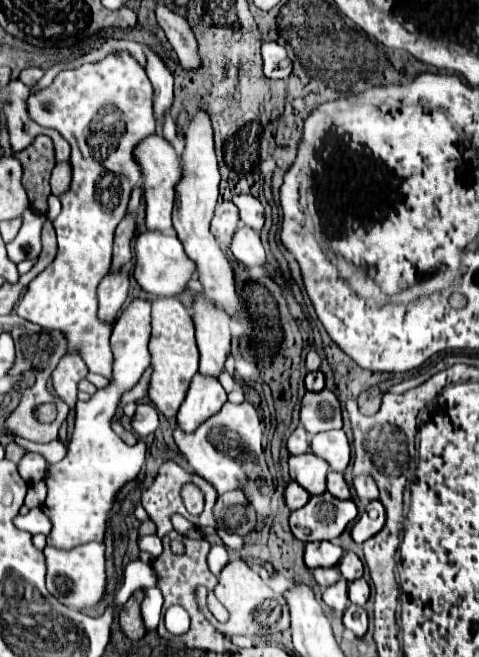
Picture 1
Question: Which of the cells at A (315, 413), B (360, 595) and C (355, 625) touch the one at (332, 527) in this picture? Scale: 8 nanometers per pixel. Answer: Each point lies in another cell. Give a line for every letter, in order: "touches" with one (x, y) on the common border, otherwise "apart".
A: apart
B: apart
C: apart

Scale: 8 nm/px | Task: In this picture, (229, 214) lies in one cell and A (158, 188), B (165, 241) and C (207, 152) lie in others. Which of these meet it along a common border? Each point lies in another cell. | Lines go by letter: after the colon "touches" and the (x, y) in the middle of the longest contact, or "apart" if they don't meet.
A: apart
B: apart
C: touches (210, 221)

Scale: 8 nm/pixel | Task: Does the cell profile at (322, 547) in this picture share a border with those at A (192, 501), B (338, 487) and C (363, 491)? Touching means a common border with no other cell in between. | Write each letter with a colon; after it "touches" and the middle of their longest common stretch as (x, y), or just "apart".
A: apart
B: apart
C: apart

